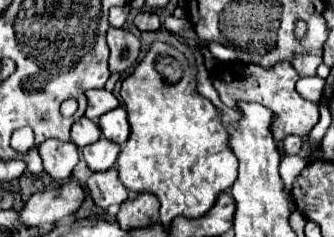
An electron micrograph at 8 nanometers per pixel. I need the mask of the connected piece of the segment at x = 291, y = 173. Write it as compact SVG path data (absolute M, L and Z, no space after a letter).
M288 155L280 163L280 175L286 185L286 191L292 189L292 181L298 177L298 171L302 171L312 159L310 157L300 157L300 155Z

